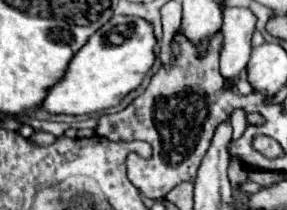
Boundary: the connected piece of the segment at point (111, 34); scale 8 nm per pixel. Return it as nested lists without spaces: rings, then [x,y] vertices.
[[[112,16],[88,42],[72,56],[64,78],[48,88],[44,102],[38,106],[50,116],[56,114],[92,114],[116,106],[130,90],[138,88],[154,64],[154,30],[152,24],[132,16]]]

